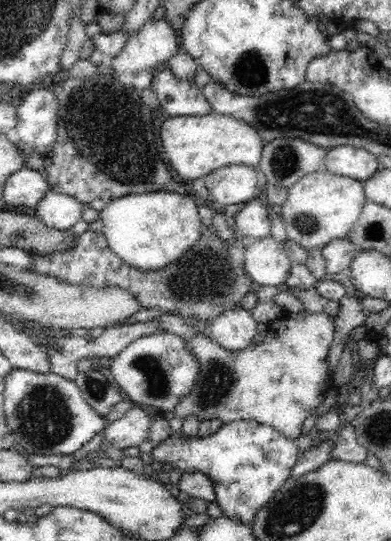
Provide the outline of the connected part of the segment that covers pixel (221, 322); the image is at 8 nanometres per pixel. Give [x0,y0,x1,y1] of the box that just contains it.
[207,308,258,351]

